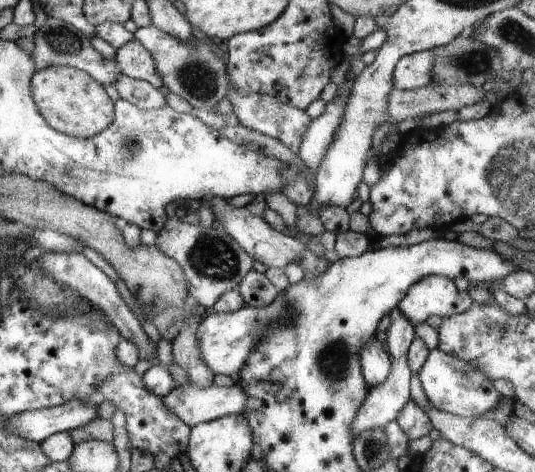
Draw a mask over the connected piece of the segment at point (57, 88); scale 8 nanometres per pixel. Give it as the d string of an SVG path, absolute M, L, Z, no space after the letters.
M47 66L33 74L30 84L39 112L57 132L87 139L99 134L113 122L113 100L101 83L82 70L71 66Z

